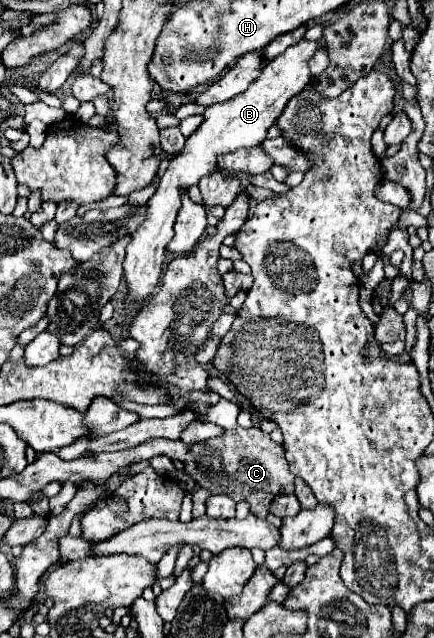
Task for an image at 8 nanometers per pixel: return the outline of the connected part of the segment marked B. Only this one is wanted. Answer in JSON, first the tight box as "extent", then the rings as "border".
{"extent":[124,38,324,300],"border":[[[322,38],[316,42],[302,40],[300,44],[294,44],[292,48],[288,48],[288,52],[284,52],[284,56],[272,60],[272,64],[268,64],[268,68],[260,72],[260,76],[248,86],[246,92],[204,110],[202,124],[186,140],[184,150],[170,160],[170,166],[166,168],[166,174],[162,176],[158,190],[150,198],[148,220],[140,226],[140,232],[136,232],[136,236],[132,236],[132,240],[126,246],[124,278],[128,282],[130,298],[136,300],[146,298],[148,294],[152,294],[154,286],[158,284],[160,268],[166,254],[166,244],[168,240],[172,240],[172,226],[182,206],[182,194],[188,192],[188,188],[196,186],[202,176],[208,176],[216,170],[218,154],[234,152],[238,148],[254,148],[262,144],[268,128],[282,114],[288,100],[296,96],[310,82],[308,60],[318,46],[324,46]]]}

